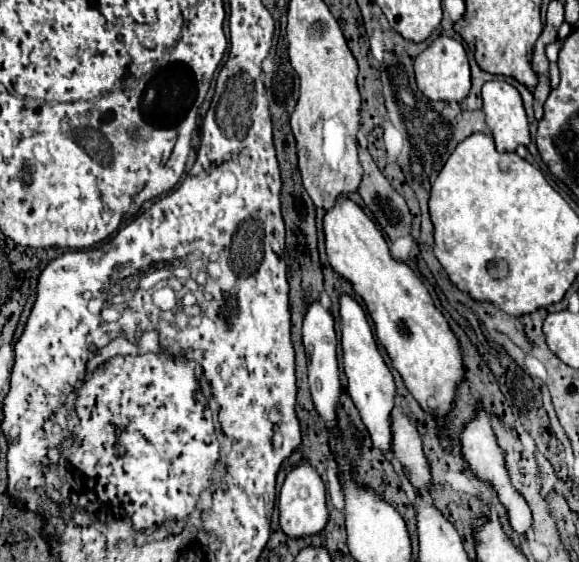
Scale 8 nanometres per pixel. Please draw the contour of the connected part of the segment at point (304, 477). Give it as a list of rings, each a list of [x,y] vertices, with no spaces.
[[[301,459],[285,477],[285,483],[279,493],[279,515],[281,515],[281,529],[297,539],[319,533],[327,523],[327,507],[325,507],[325,483],[321,475],[315,471],[315,467]]]

